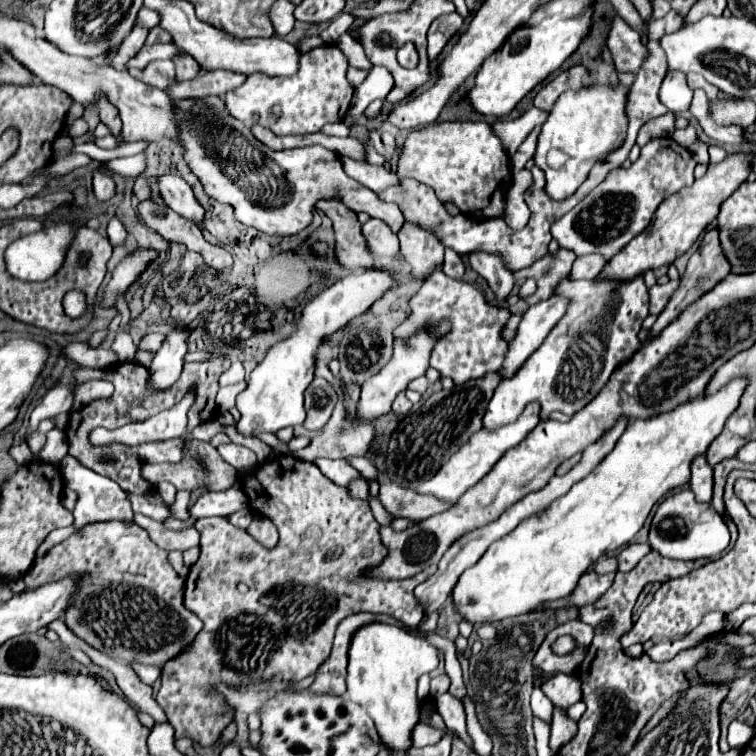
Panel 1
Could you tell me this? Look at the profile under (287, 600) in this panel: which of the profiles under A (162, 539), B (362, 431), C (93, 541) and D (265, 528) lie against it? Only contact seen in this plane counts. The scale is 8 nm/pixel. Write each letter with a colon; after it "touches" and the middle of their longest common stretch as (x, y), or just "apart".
A: touches (198, 533)
B: touches (301, 459)
C: touches (196, 615)
D: touches (261, 543)

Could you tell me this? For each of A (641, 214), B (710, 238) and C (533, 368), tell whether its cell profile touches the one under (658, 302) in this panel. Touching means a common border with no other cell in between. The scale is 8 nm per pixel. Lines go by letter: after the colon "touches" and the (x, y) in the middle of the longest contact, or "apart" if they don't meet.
A: apart
B: touches (670, 296)
C: touches (648, 301)

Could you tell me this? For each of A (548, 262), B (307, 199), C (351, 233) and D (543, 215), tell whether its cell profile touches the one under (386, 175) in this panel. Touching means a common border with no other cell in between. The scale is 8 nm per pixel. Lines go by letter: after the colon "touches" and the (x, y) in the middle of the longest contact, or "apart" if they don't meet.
A: apart
B: touches (355, 179)
C: apart
D: touches (390, 186)

